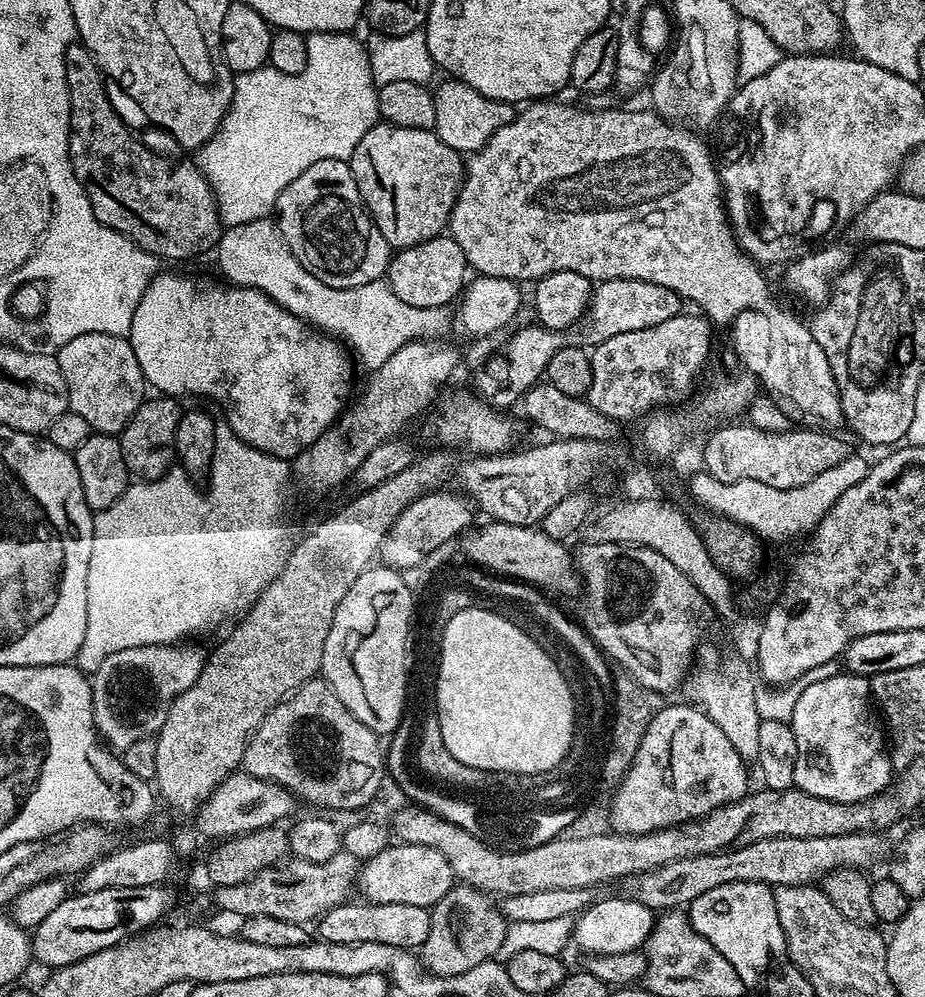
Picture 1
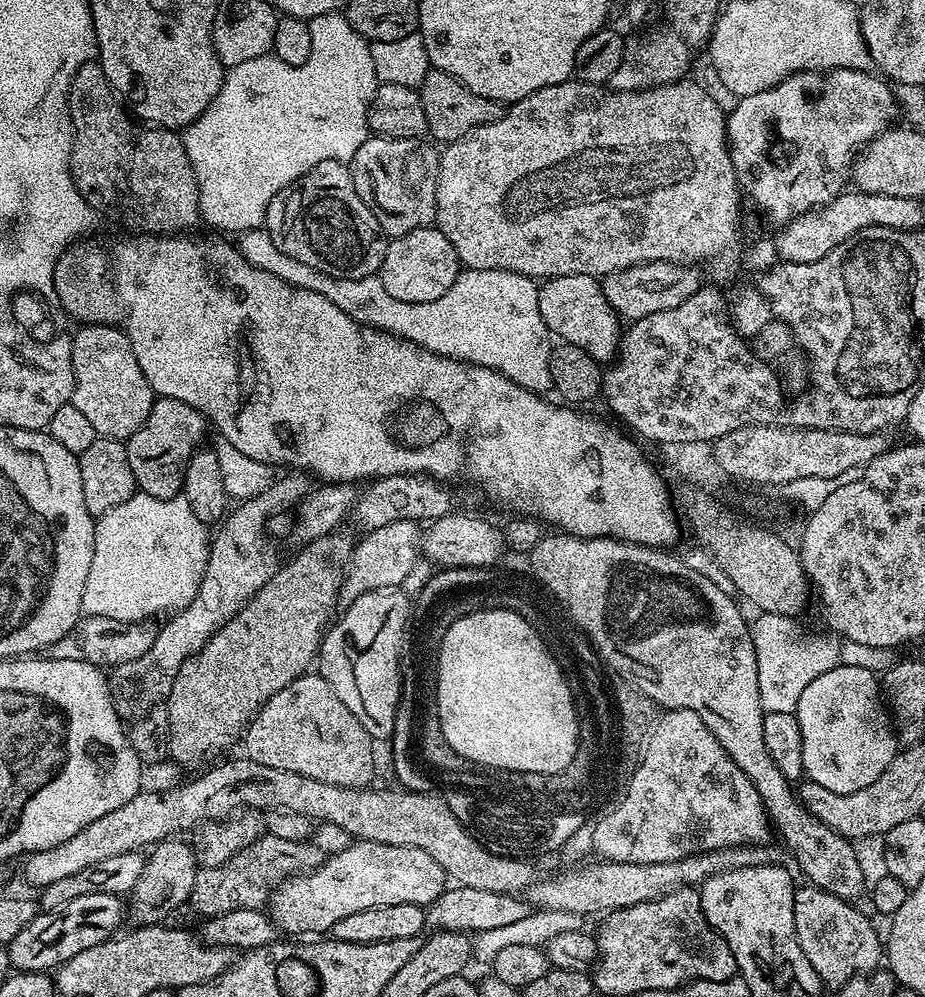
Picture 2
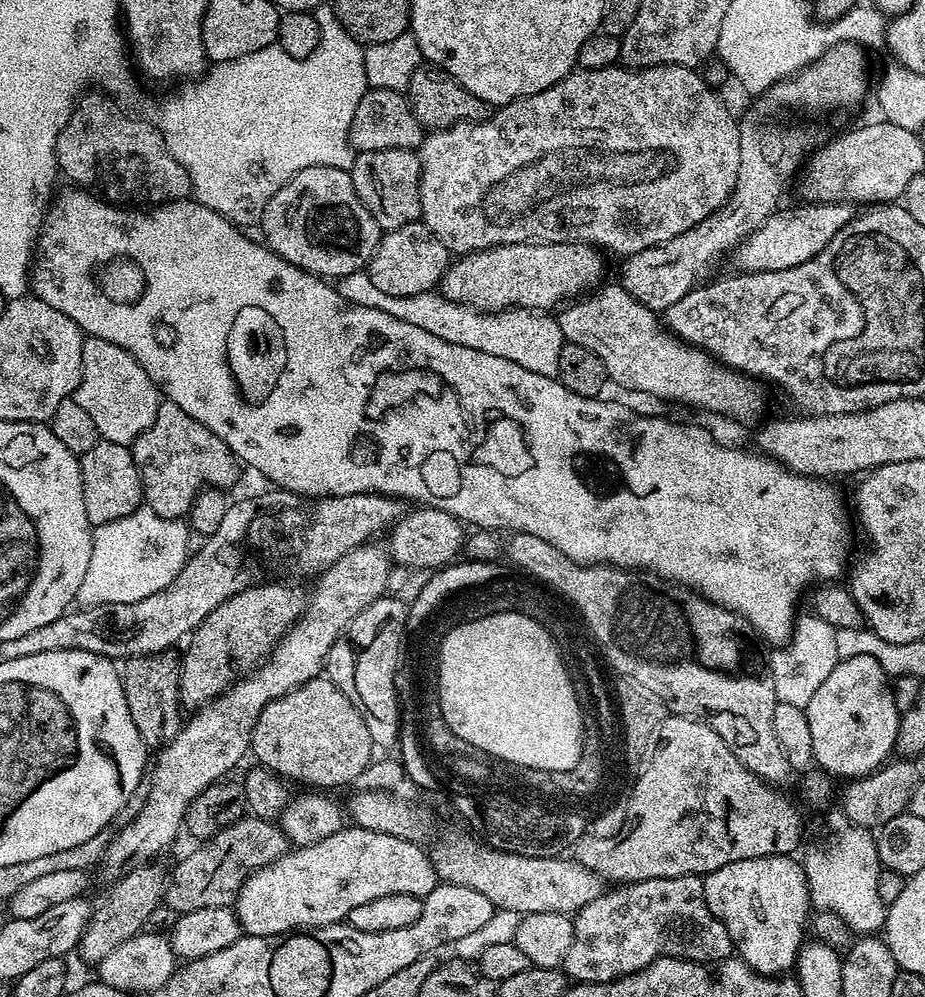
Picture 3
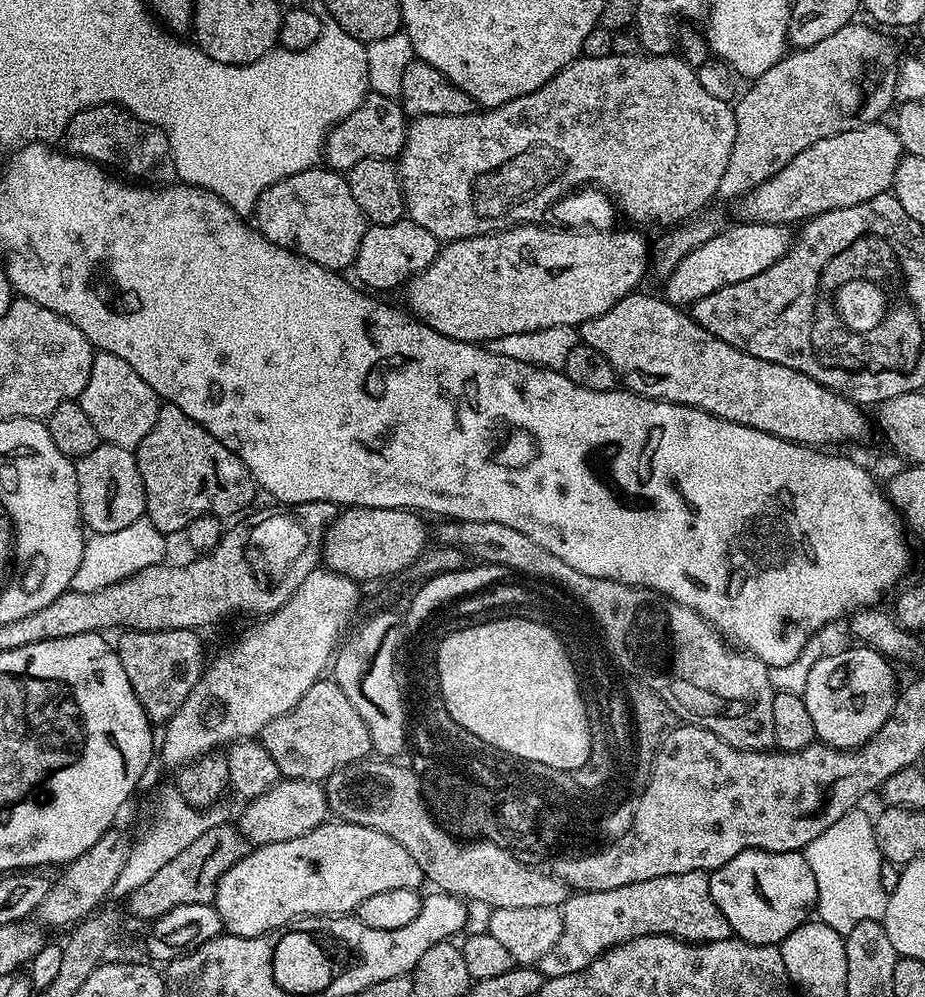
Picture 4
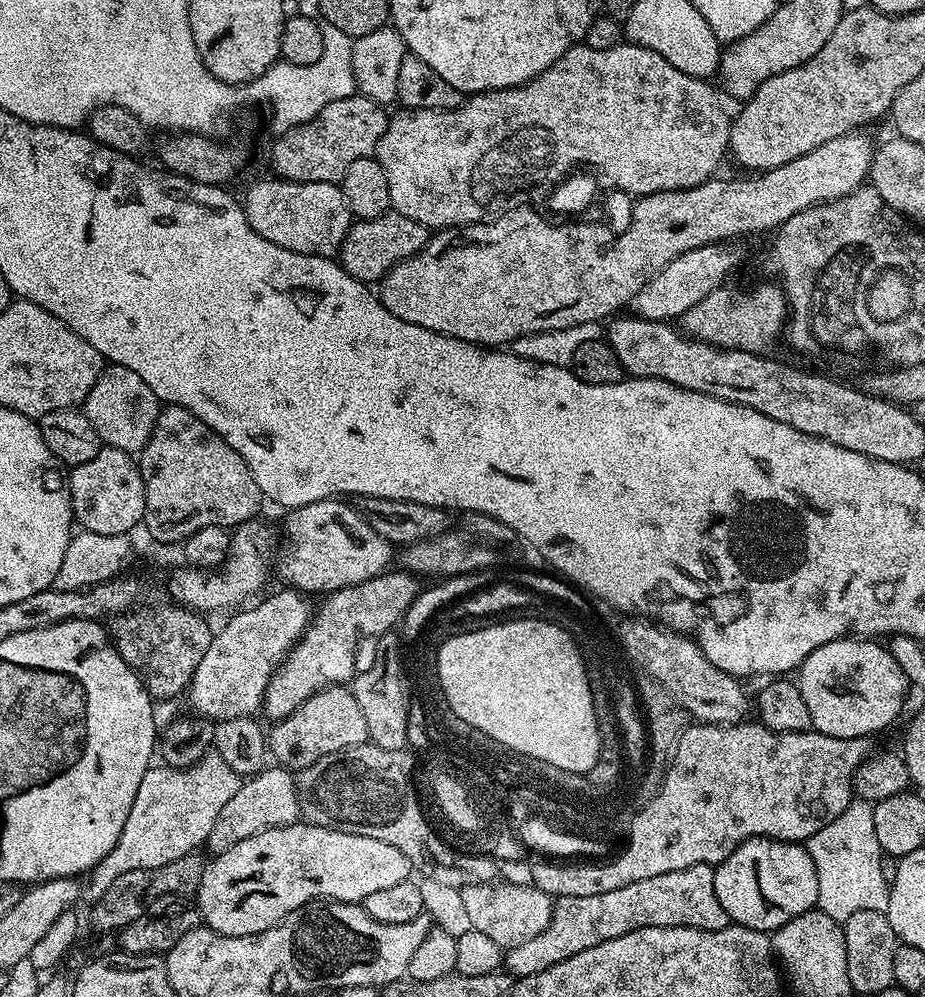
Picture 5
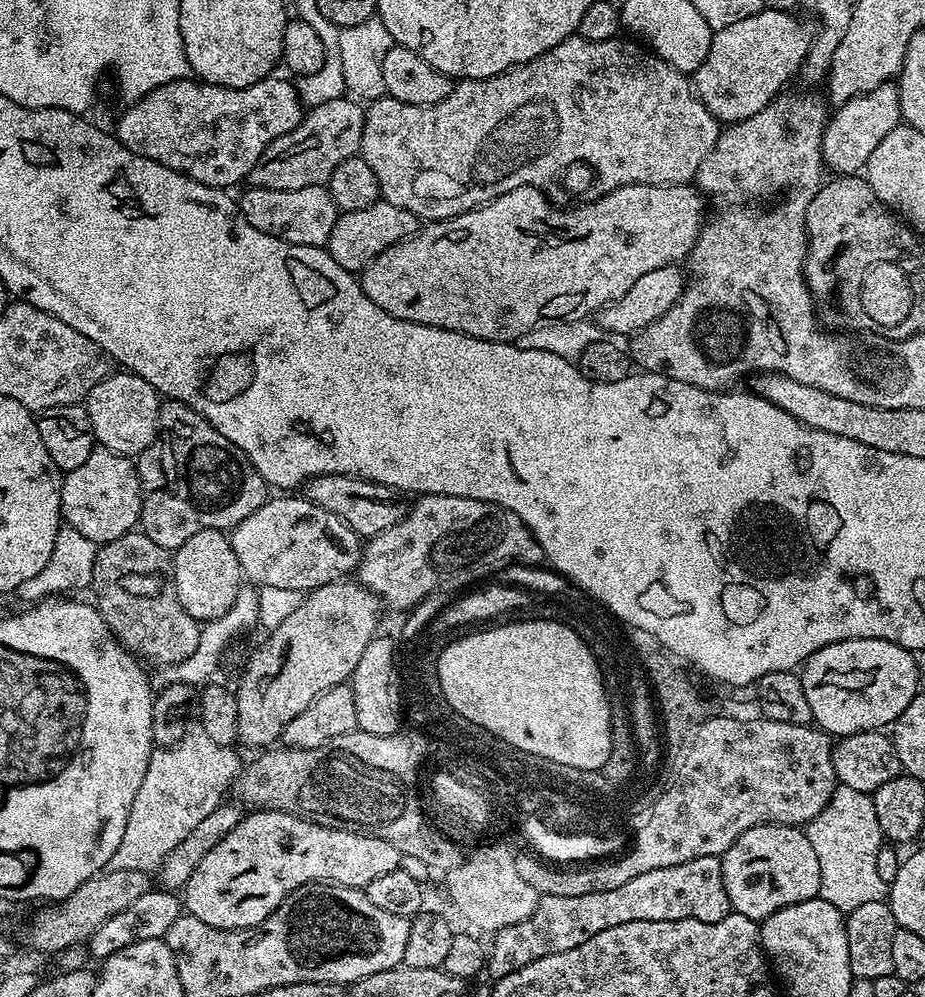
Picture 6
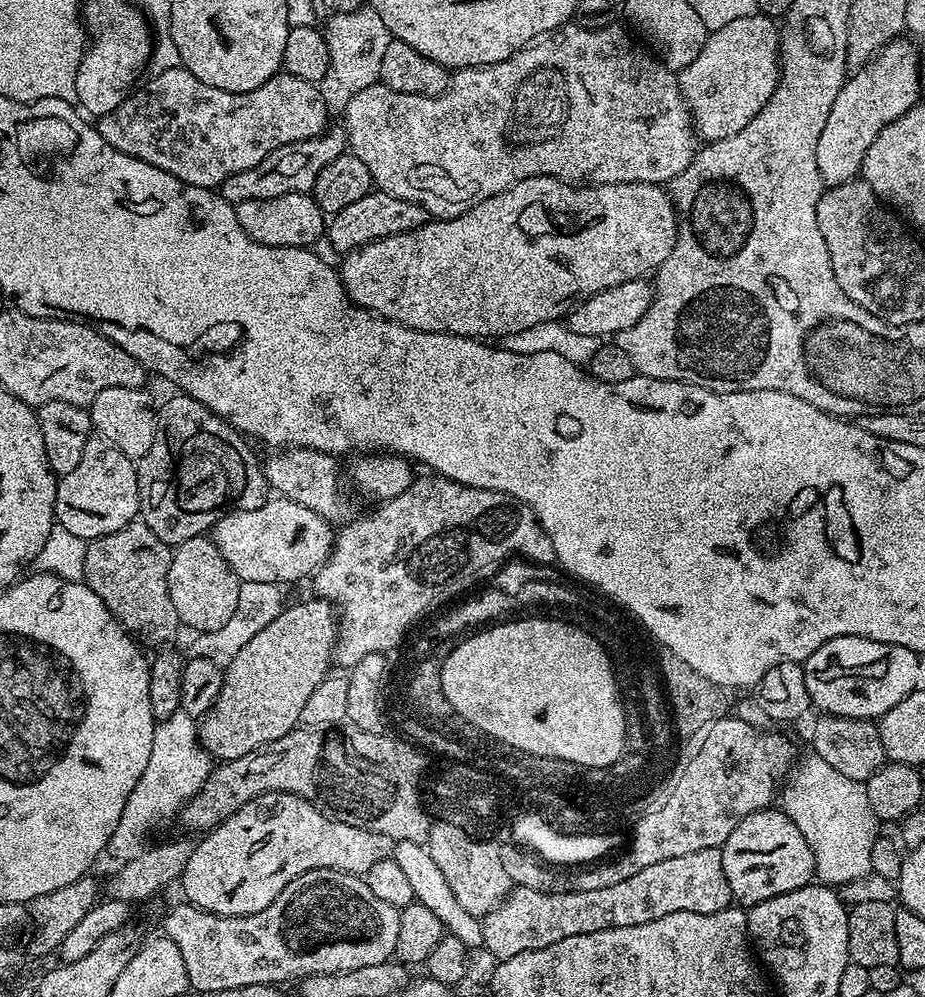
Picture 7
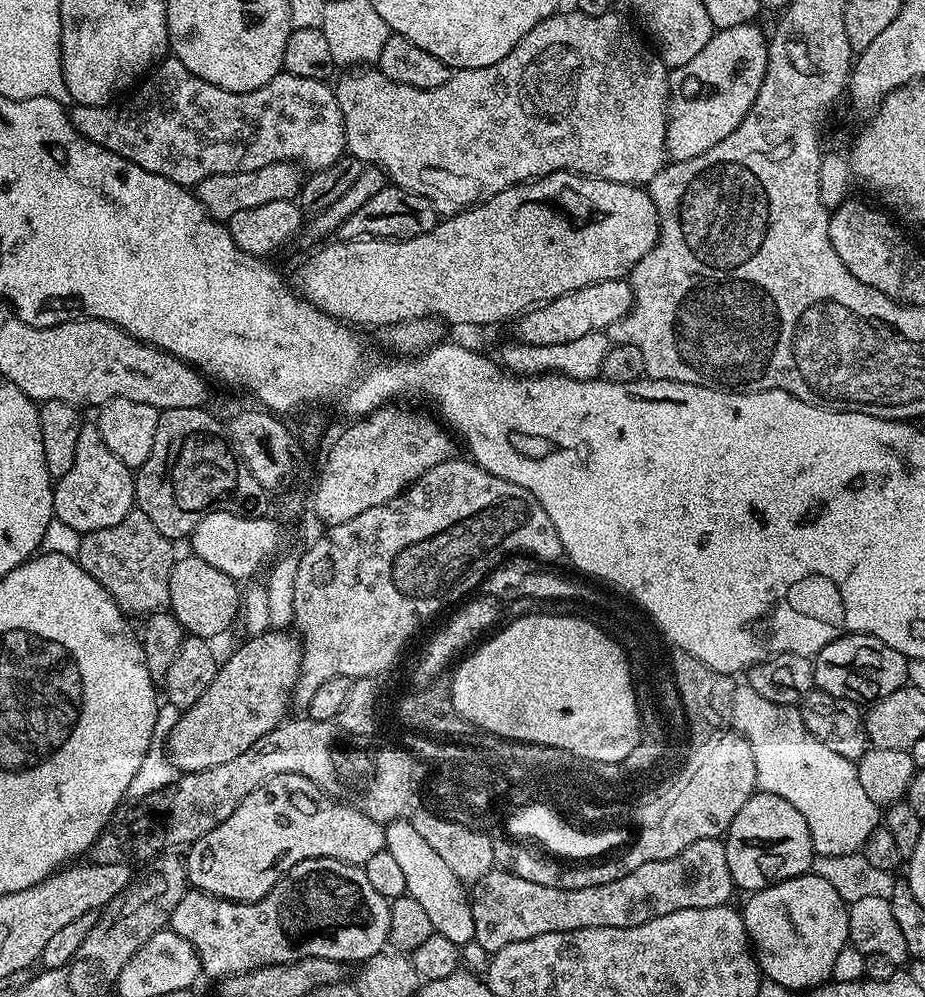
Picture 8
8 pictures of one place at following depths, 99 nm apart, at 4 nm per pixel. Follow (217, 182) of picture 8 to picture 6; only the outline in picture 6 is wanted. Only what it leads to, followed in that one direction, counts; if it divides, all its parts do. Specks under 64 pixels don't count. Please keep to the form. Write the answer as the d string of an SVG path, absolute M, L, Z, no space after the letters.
M341 98L315 105L300 121L298 127L290 130L290 134L282 134L282 138L274 141L261 154L254 170L250 170L250 174L246 178L247 183L251 187L266 190L302 190L302 186L327 185L330 174L334 174L334 170L338 170L338 166L342 166L342 162L346 162L346 158L359 153L365 111L365 105L352 98Z

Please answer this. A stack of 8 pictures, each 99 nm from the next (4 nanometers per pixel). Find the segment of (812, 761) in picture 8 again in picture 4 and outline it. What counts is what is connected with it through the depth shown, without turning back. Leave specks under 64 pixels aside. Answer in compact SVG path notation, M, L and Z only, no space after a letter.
M861 810L842 814L830 830L818 834L814 842L803 849L810 870L814 870L814 882L818 886L816 907L818 920L841 934L854 930L860 922L883 921L888 905L888 893L882 890L879 878L882 857L876 845L876 829L873 817Z

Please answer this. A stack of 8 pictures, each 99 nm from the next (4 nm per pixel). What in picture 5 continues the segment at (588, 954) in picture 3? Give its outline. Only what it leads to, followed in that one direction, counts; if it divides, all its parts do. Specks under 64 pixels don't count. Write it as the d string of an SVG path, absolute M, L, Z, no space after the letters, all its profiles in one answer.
M699 864L670 874L658 874L658 878L642 878L642 882L630 882L630 886L621 886L606 894L593 894L591 898L557 899L552 906L548 928L507 949L502 956L502 968L512 977L519 978L550 970L550 966L582 950L590 950L590 946L630 934L630 930L654 926L722 930L729 923L722 902L718 902L718 894L714 894L713 865Z

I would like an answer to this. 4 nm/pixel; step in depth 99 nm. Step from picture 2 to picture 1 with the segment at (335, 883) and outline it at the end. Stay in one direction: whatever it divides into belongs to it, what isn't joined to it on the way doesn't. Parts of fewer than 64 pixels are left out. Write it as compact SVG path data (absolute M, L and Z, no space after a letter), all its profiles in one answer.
M389 843L386 850L363 861L358 873L358 892L370 904L401 904L422 906L431 910L457 883L450 862L434 846Z

